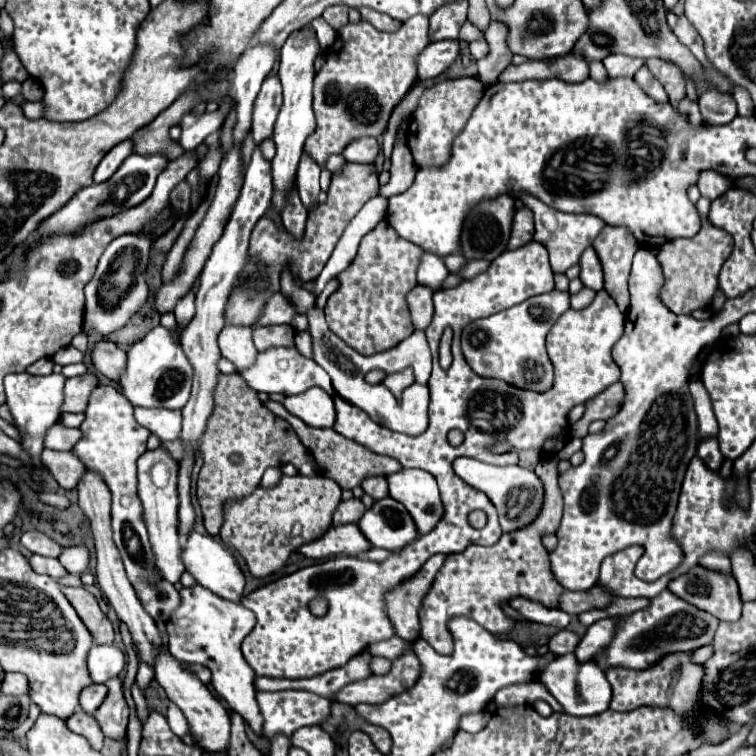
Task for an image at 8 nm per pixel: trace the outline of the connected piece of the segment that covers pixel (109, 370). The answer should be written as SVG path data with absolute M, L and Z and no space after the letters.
M100 341L92 347L90 355L98 373L106 375L112 381L118 381L120 373L126 367L126 351L122 351L118 345L110 341Z

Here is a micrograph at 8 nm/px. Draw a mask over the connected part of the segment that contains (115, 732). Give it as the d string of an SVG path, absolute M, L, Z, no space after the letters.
M118 677L110 679L106 683L108 687L108 695L104 699L104 703L96 709L94 717L102 729L102 733L110 739L118 739L122 741L124 735L126 735L126 725L128 725L128 715L130 715L130 709L128 709L128 703L124 699L124 693L122 693L122 683Z

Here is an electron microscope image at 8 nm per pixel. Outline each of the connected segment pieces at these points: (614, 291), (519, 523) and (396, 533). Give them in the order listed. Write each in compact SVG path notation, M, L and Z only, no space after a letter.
M606 225L598 239L594 239L594 249L602 261L604 267L604 289L608 295L616 301L622 313L630 307L630 295L628 295L628 275L634 251L638 251L638 241L626 227L612 227Z
M520 451L518 467L494 467L468 457L459 457L453 462L455 473L470 486L484 492L494 503L502 531L516 531L532 523L542 507L542 483L534 471L526 471L526 451Z
M392 497L374 501L374 505L356 523L372 547L398 551L418 537L416 525L402 503Z

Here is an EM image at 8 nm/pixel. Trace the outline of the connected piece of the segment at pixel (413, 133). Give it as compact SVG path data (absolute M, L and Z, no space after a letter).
M476 77L440 81L422 93L410 117L410 131L408 131L408 147L414 155L416 165L444 165L448 161L446 157L450 155L452 141L464 129L474 107L482 99L482 93L484 91L480 89Z

